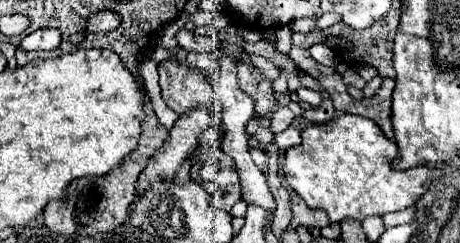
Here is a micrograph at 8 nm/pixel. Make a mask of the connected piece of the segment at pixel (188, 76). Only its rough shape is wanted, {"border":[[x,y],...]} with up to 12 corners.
{"border":[[158,67],[164,101],[180,115],[216,101],[206,75]]}

